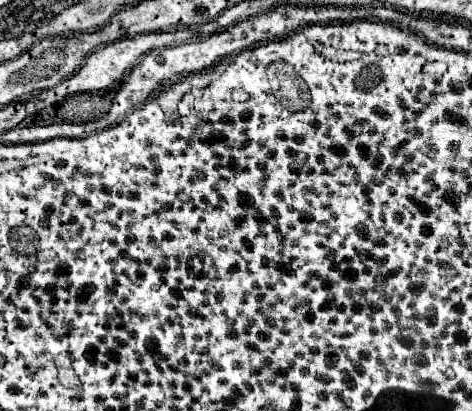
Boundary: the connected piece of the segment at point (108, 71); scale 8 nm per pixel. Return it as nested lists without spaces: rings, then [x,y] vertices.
[[[155,32],[155,34],[139,34],[139,36],[133,36],[133,38],[123,38],[123,40],[117,40],[113,44],[107,44],[105,48],[93,52],[87,58],[87,64],[83,64],[83,68],[77,74],[73,74],[71,78],[67,78],[67,96],[75,94],[75,92],[101,90],[101,88],[111,86],[113,82],[123,80],[131,72],[131,68],[137,64],[137,60],[139,60],[141,54],[145,54],[147,50],[153,50],[153,48],[167,46],[171,42],[171,38],[173,36],[169,36],[169,34],[159,36],[159,32]]]

